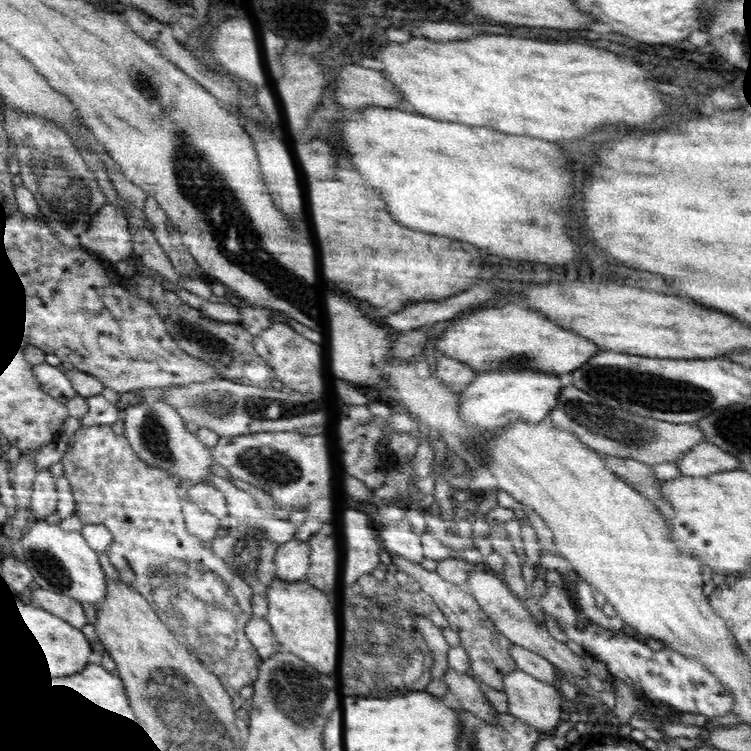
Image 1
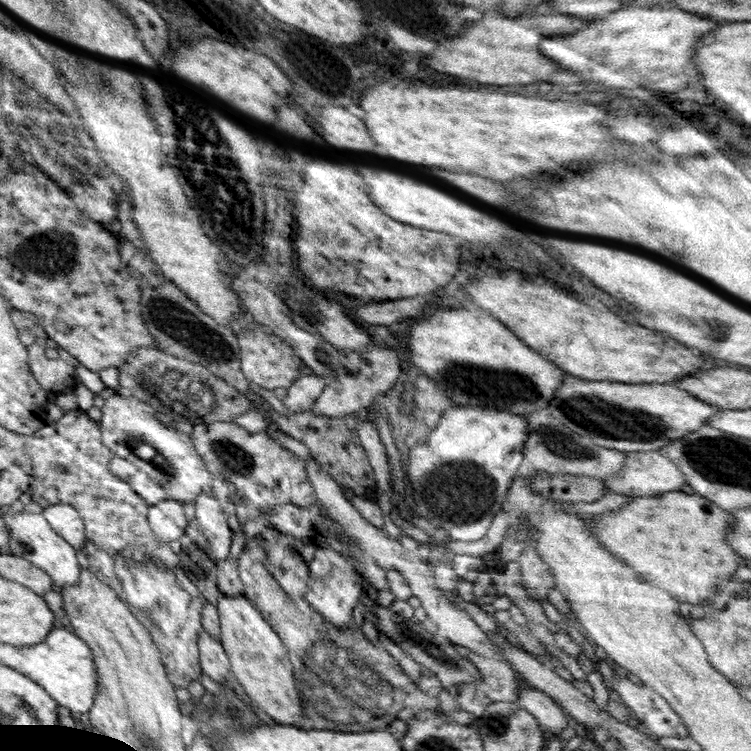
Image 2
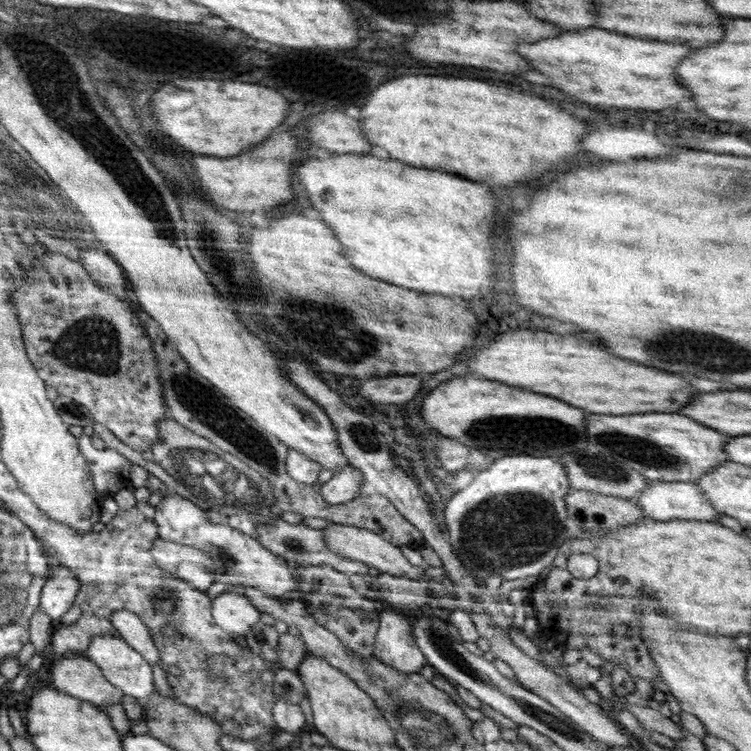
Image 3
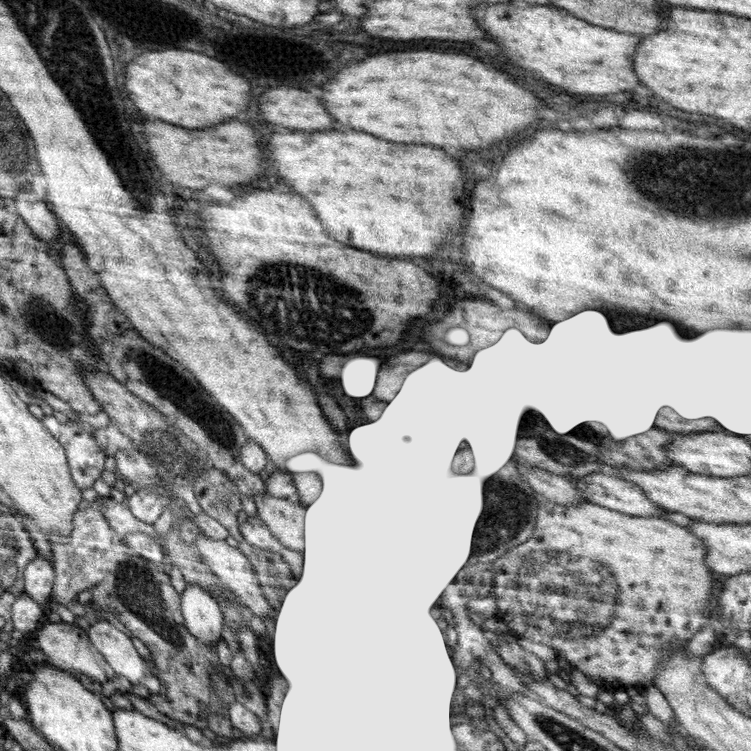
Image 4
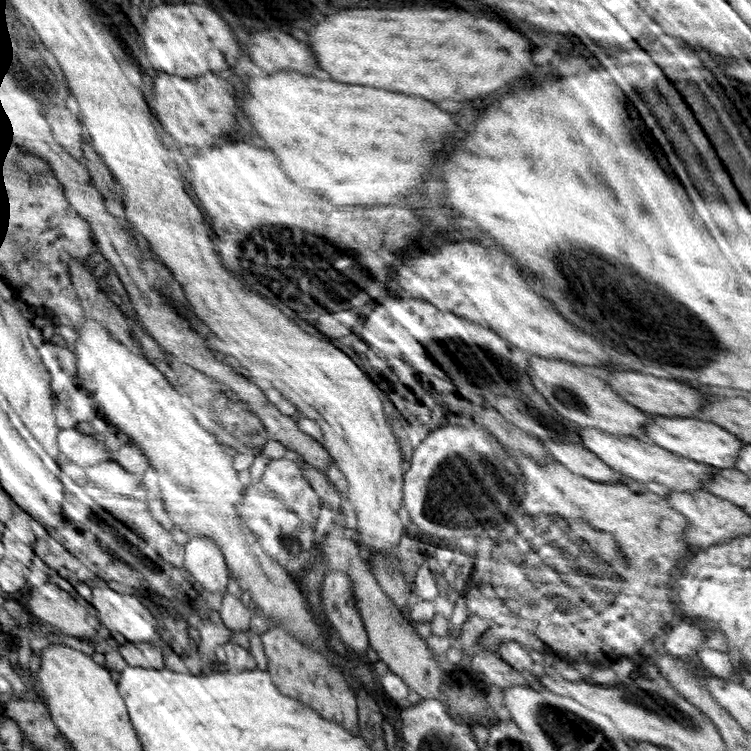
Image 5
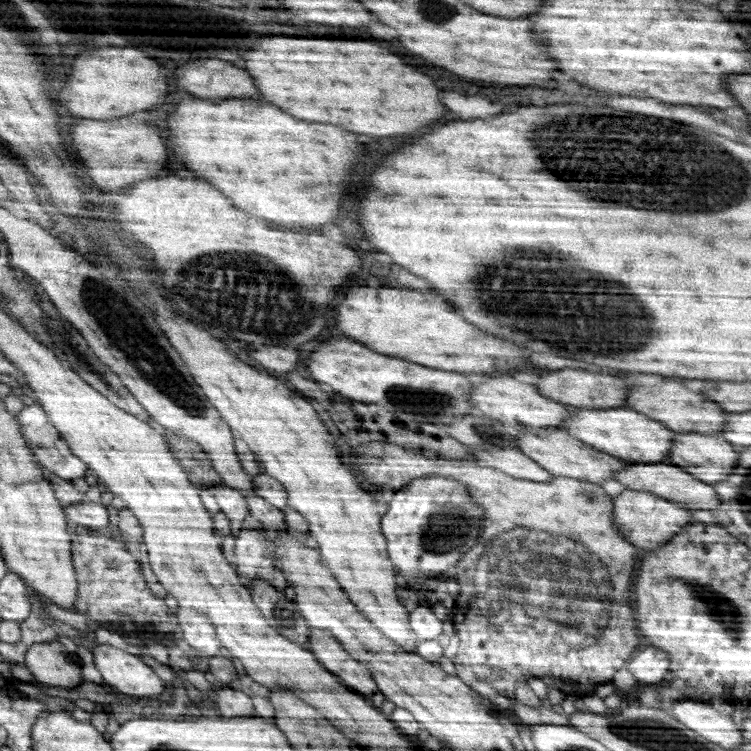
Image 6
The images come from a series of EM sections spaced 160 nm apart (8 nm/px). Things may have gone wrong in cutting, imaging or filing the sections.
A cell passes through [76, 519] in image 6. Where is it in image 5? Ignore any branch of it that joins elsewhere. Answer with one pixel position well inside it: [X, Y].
[110, 477]

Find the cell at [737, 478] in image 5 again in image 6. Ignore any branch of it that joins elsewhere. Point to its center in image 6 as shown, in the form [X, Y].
[673, 484]

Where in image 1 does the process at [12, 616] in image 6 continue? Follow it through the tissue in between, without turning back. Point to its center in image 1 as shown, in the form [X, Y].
[44, 496]

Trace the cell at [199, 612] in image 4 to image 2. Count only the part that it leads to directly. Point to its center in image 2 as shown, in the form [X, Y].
[168, 520]

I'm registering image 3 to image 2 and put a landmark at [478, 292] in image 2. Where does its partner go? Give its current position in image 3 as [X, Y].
[521, 362]

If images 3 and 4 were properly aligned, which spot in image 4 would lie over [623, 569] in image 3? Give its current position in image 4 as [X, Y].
[598, 560]

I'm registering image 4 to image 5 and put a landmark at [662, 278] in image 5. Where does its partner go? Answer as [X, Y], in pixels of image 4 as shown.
[635, 290]

